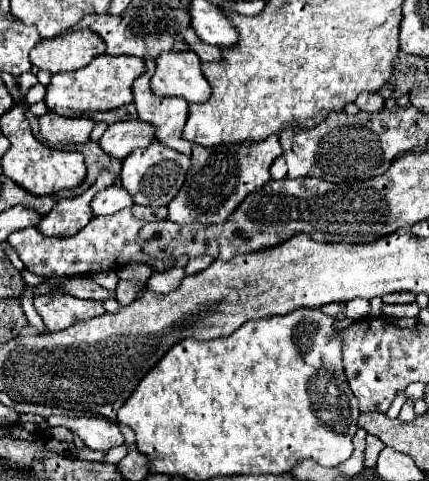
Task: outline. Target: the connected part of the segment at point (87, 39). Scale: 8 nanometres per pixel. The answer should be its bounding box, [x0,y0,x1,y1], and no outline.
[30,29,106,73]

